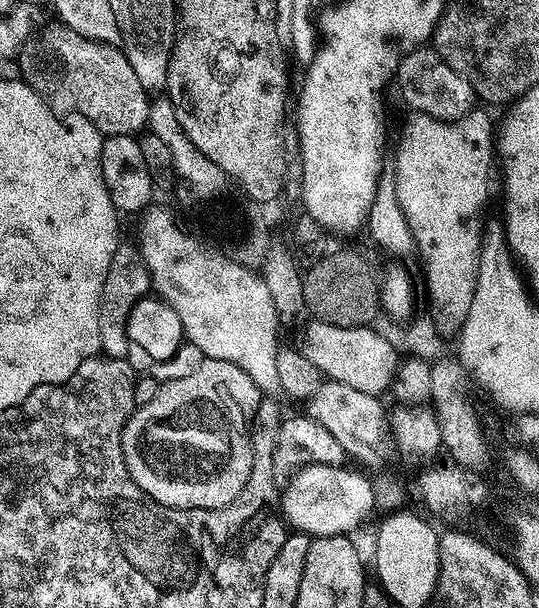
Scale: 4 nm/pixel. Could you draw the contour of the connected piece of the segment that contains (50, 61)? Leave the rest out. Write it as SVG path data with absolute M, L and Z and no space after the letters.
M56 28L47 30L42 41L34 40L21 50L19 64L22 78L54 110L86 117L105 137L140 134L149 124L151 97L143 83L139 83L124 52L112 45L87 39L70 29Z

